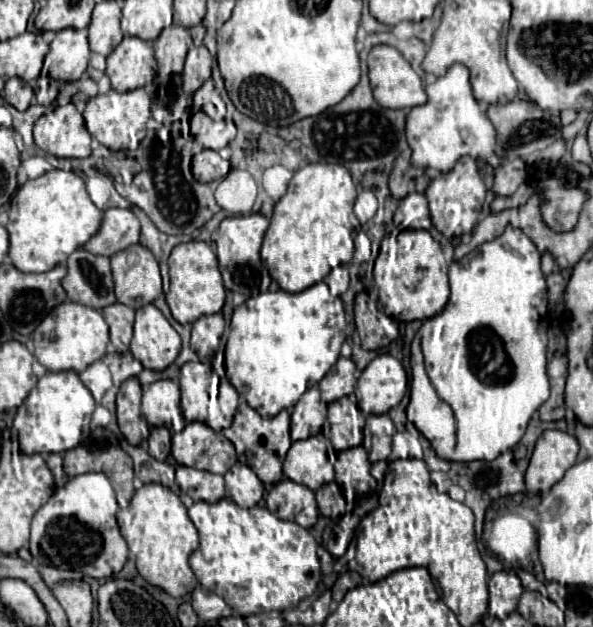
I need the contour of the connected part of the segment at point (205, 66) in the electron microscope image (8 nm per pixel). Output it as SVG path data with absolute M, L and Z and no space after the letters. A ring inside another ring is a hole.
M193 46L185 60L183 92L193 94L207 78L211 78L211 54L205 46Z

